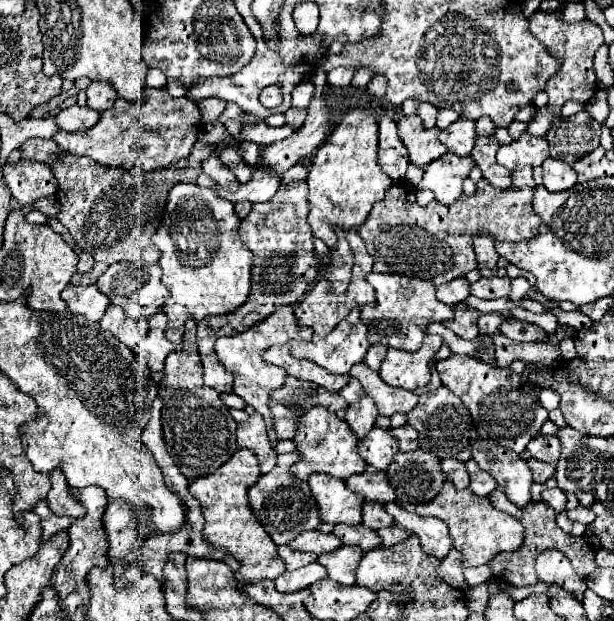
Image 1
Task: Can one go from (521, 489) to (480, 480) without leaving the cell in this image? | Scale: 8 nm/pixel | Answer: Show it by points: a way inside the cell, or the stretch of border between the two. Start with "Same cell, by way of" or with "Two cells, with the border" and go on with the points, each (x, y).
Two cells, with the border (472, 459), (475, 460), (475, 462), (477, 462), (478, 467), (481, 468), (481, 470), (485, 470), (485, 472), (488, 472), (496, 480), (496, 489)

